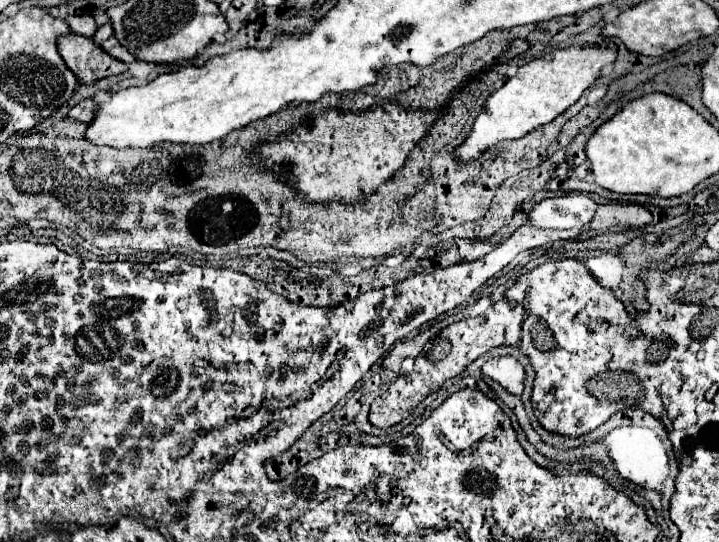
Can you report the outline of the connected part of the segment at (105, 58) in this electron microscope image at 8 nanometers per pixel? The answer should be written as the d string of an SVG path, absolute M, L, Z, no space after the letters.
M78 34L62 36L58 40L58 50L68 68L82 84L94 84L100 78L122 74L126 70L124 62L114 60L98 44L94 44L92 38L86 36Z

